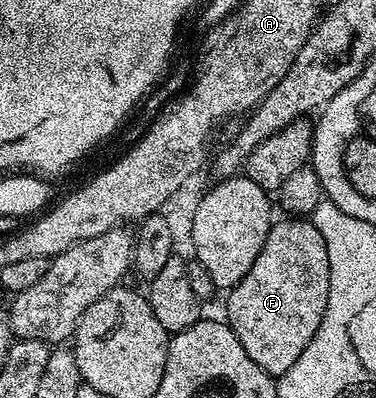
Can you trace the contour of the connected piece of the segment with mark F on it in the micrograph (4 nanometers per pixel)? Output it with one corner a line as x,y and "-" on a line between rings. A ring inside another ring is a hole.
312,219
288,220
292,221
277,220
273,224
266,235
266,243
262,243
262,251
258,251
258,259
254,259
254,267
250,267
244,278
226,293
229,307
227,325
234,335
238,335
238,343
246,347
246,355
250,355
250,359
254,359
254,363
258,363
258,367
262,367
262,371
269,373
273,379
290,371
298,355
306,351
306,343
314,339
322,323
330,291
329,238
324,238
323,231
310,221

